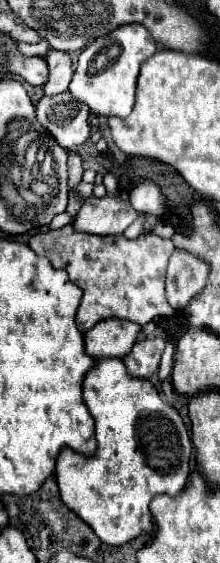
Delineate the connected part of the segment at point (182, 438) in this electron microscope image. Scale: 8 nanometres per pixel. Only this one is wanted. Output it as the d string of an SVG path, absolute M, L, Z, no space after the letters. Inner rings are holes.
M99 359L97 367L91 369L83 383L85 405L95 419L97 433L97 455L85 457L73 449L63 449L57 457L55 479L63 503L81 517L101 539L101 543L119 547L135 537L149 533L153 535L155 525L149 511L149 503L155 495L177 495L183 491L191 473L191 439L187 427L175 407L167 405L151 381L135 379L127 373L121 359Z

